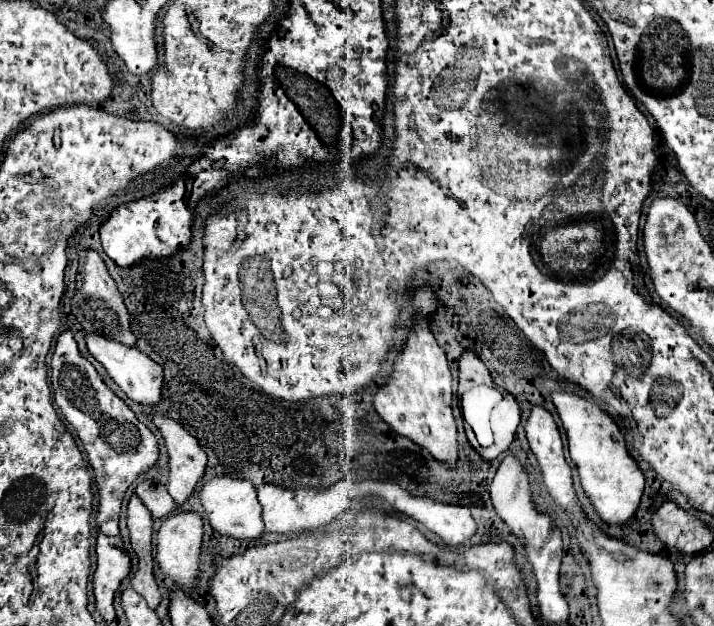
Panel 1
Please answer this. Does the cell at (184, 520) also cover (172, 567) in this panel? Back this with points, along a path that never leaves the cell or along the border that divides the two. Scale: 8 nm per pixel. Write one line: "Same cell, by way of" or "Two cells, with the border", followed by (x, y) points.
Same cell, by way of (183, 546)

